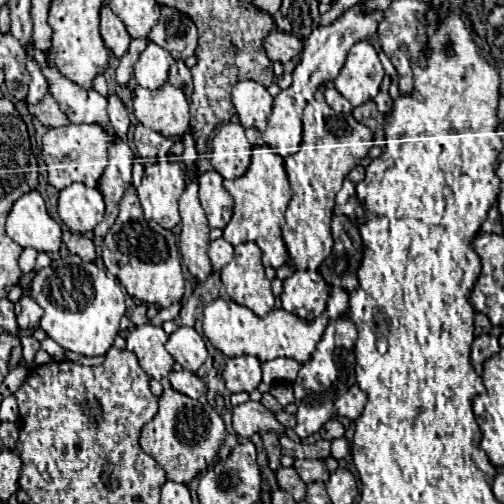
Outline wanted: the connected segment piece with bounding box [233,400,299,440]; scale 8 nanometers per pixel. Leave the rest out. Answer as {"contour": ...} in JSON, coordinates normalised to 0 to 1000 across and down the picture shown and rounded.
{"contour":[[[486,798],[462,810],[462,849],[478,869],[498,869],[510,857],[569,857],[569,865],[577,865],[581,873],[593,873],[589,861],[581,853],[565,853],[542,825],[542,817],[534,817],[518,798]]]}

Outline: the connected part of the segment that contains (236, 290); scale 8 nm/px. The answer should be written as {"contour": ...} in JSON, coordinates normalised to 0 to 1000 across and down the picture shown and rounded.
{"contour":[[[506,480],[466,488],[462,516],[438,536],[438,560],[462,599],[498,611],[510,627],[526,627],[542,611],[538,560],[526,548],[518,496]]]}

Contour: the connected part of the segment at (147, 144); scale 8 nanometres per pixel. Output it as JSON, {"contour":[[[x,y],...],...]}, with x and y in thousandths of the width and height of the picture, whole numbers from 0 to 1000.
{"contour":[[[284,246],[268,250],[268,290],[272,306],[284,313],[321,312],[343,294],[343,274],[327,274],[315,262],[304,262],[300,254],[288,254]]]}

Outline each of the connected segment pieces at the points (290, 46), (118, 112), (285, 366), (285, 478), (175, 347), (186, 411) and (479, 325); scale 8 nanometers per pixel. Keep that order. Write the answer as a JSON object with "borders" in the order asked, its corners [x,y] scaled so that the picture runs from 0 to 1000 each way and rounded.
{"borders":[[[[538,60],[534,71],[522,79],[522,95],[526,95],[538,123],[554,119],[554,123],[569,127],[601,99],[601,83],[593,75],[585,75],[581,67]]],[[[216,187],[212,202],[216,202],[212,226],[216,226],[216,234],[220,234],[220,246],[224,246],[228,262],[232,262],[232,270],[236,270],[236,274],[248,274],[248,270],[252,270],[252,258],[256,258],[252,218],[248,218],[248,210],[244,210],[244,202],[240,202],[240,194],[236,194],[232,187]]],[[[546,710],[518,722],[522,730],[522,758],[546,762],[546,758],[585,758],[593,722],[577,710]]],[[[554,929],[550,933],[550,956],[554,964],[573,976],[589,996],[597,996],[605,988],[605,956],[593,948],[593,940],[585,937],[585,929]]],[[[355,647],[335,667],[327,690],[343,706],[343,714],[355,718],[375,738],[391,738],[391,730],[411,710],[411,690],[403,671],[387,659],[387,651],[375,647]]],[[[327,766],[323,786],[315,790],[315,817],[296,841],[284,845],[276,881],[296,905],[308,909],[335,952],[375,960],[427,909],[435,885],[442,881],[442,865],[446,841],[423,810],[415,813],[407,794],[383,794],[339,766]]],[[[946,619],[946,623],[942,623],[942,631],[940,631],[942,669],[946,669],[954,663],[966,663],[966,659],[970,659],[970,655],[974,655],[974,651],[976,651],[976,643],[974,643],[970,631],[966,631],[966,627],[962,627],[962,623],[950,623],[950,619]]]]}

